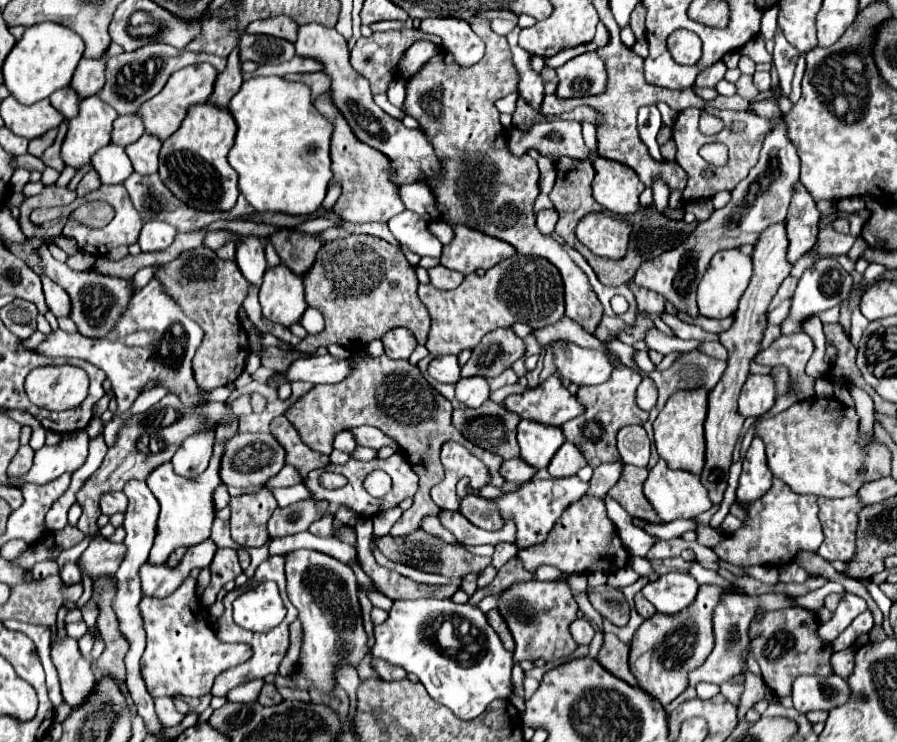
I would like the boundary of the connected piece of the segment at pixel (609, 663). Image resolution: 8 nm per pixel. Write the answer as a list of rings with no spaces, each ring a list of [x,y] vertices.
[[[604,635],[604,647],[598,655],[598,663],[610,671],[612,675],[616,675],[618,679],[634,685],[634,687],[640,687],[638,681],[634,679],[634,675],[630,673],[630,667],[628,667],[628,651],[630,647],[624,645],[622,641],[616,639],[616,635]]]

